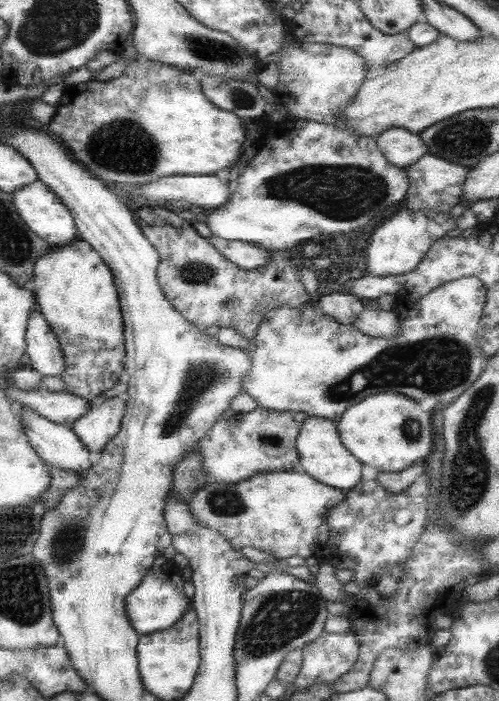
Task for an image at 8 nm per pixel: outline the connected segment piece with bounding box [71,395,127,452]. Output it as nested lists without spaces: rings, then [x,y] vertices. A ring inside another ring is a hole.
[[[126,396],[106,398],[100,407],[92,406],[71,429],[92,452],[102,448],[118,434],[127,405]]]

